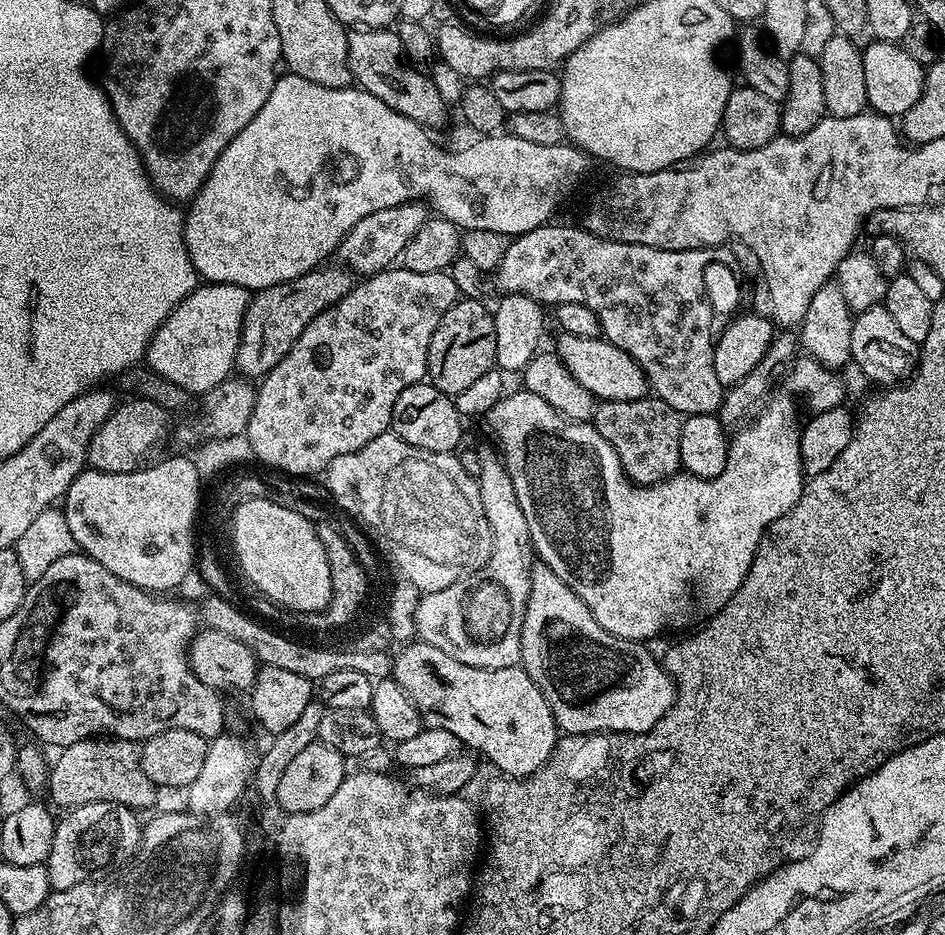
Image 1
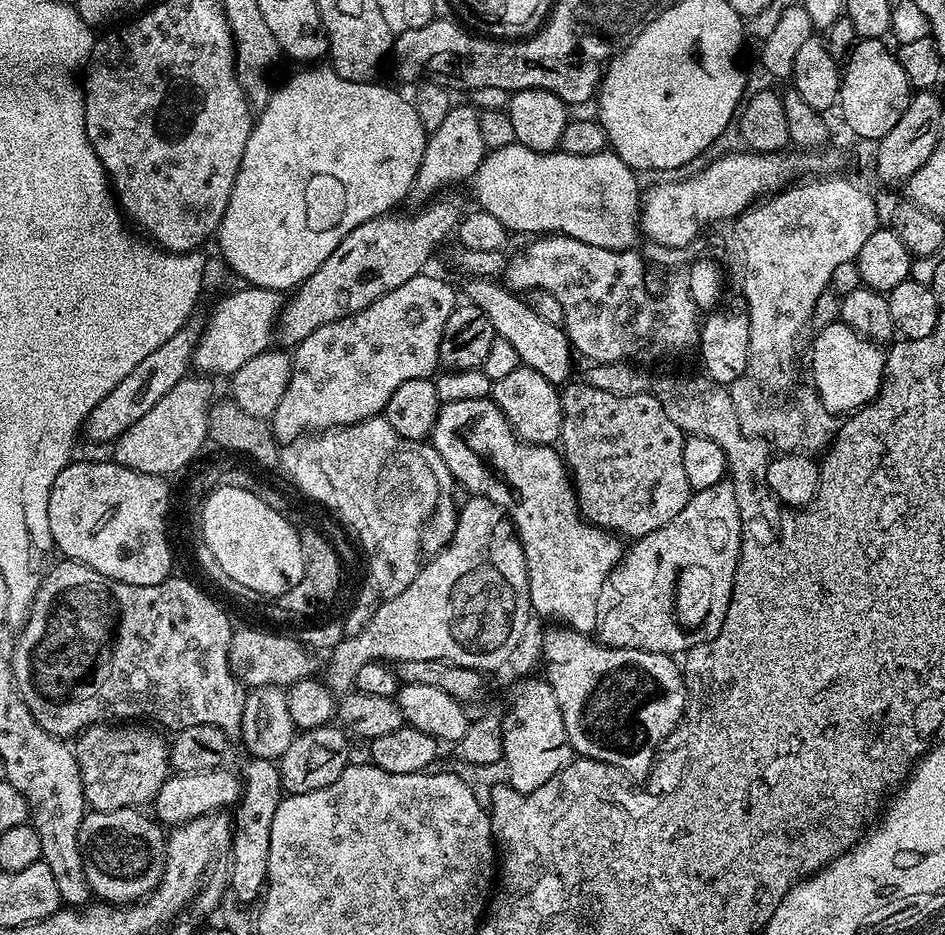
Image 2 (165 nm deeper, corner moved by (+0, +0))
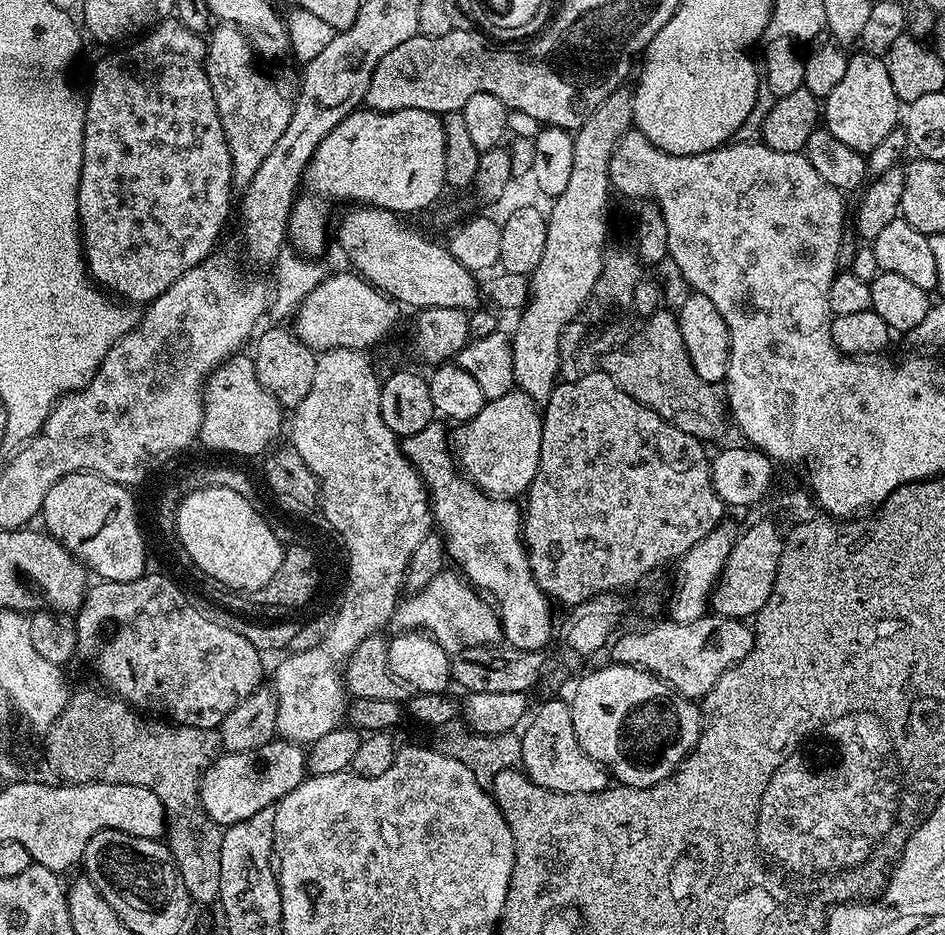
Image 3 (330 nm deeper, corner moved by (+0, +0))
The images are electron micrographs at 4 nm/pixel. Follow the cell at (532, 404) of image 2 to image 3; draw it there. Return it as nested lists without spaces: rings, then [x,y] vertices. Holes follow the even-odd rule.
[[[519,390],[484,403],[474,418],[463,421],[454,432],[454,456],[463,475],[489,496],[523,497],[534,482],[534,474],[538,474],[543,421],[537,401]]]

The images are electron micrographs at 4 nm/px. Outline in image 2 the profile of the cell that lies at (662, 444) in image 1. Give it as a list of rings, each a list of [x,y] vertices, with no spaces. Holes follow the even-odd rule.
[[[585,382],[571,384],[563,389],[560,397],[564,421],[559,443],[564,444],[562,452],[574,477],[574,491],[580,501],[580,511],[592,523],[624,538],[639,538],[666,526],[674,514],[682,511],[694,492],[690,482],[686,482],[686,469],[682,467],[685,432],[670,420],[662,402],[647,391],[624,397],[595,389]]]

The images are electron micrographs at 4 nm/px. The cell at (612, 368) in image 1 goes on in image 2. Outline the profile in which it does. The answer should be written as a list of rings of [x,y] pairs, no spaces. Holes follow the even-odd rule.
[[[472,278],[467,283],[467,299],[478,310],[482,310],[486,318],[490,318],[490,326],[494,326],[497,336],[506,338],[506,342],[514,346],[521,365],[530,370],[538,370],[538,374],[542,374],[542,378],[546,378],[552,384],[563,385],[572,372],[572,356],[574,357],[574,349],[568,343],[568,334],[563,327],[550,322],[542,322],[542,318],[534,314],[527,299],[521,298],[495,279]]]

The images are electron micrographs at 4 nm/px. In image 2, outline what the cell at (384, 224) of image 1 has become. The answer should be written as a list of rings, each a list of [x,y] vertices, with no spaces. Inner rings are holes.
[[[467,102],[457,103],[446,114],[442,126],[428,136],[428,141],[422,154],[422,162],[418,166],[414,196],[427,201],[435,197],[439,188],[448,188],[459,180],[471,181],[478,166],[484,161],[486,149],[482,142],[482,126],[480,125],[480,112]],[[436,192],[436,193],[435,193]],[[428,196],[428,197],[427,197]]]

